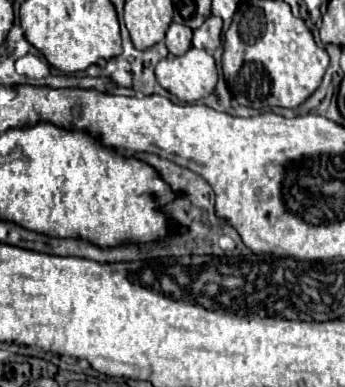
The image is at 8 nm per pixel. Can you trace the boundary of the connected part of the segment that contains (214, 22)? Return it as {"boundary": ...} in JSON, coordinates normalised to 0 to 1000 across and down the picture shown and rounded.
{"boundary":[[[609,41],[597,52],[603,72],[609,72],[609,103],[597,109],[597,129],[626,129],[638,119],[638,88],[643,88],[643,52],[626,41]]]}

